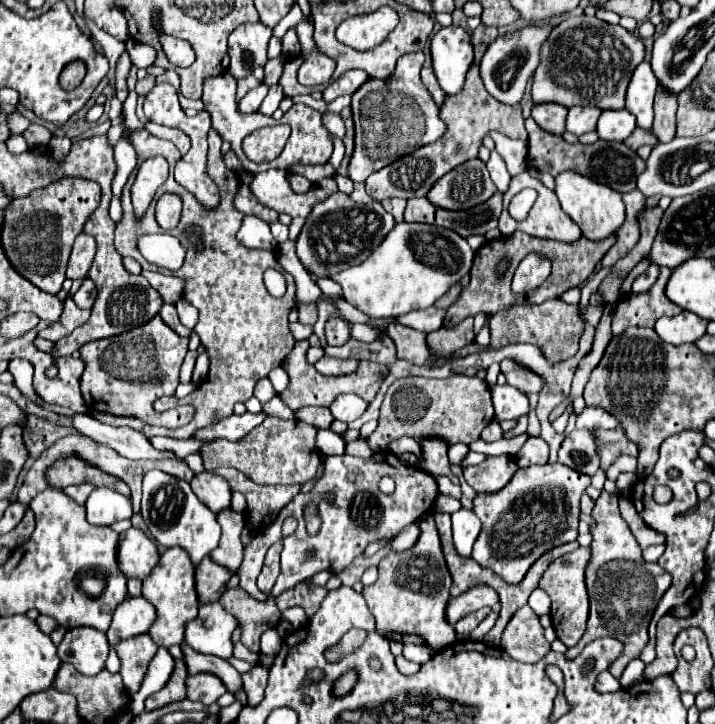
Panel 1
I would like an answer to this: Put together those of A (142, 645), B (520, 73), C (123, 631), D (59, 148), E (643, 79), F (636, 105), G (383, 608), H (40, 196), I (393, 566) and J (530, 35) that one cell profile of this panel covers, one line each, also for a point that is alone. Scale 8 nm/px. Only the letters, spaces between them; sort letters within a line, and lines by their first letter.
A
B J
C
D
E F
G I
H

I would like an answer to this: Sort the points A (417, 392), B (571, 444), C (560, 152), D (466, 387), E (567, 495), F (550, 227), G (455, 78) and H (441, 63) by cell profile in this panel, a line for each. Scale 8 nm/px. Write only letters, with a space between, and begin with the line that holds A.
A D
B
C
E
F
G H

